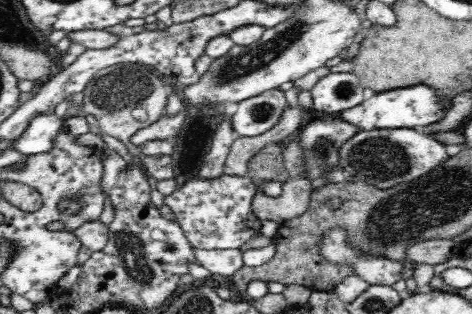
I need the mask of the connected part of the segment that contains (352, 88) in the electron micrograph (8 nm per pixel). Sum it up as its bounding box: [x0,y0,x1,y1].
[310,72,363,115]

